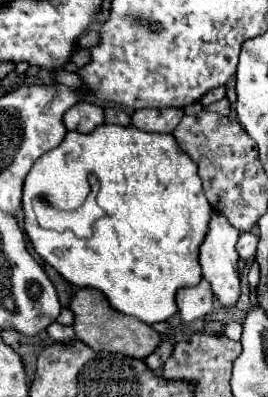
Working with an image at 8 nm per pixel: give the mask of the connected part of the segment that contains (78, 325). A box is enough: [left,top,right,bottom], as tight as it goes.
[70,288,160,358]

